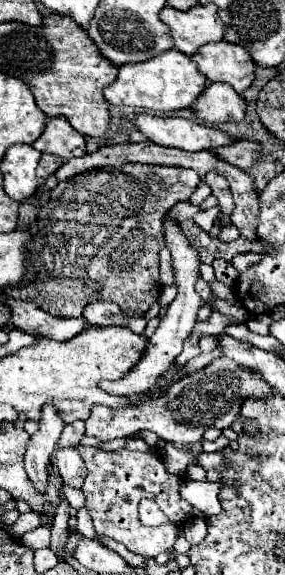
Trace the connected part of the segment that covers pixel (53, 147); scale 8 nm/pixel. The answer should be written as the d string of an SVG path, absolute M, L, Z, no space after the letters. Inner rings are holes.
M52 117L46 123L44 133L34 143L36 151L58 155L62 159L86 155L86 139L82 133L74 131L72 125L62 117Z

